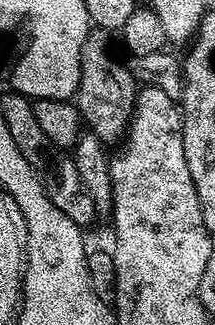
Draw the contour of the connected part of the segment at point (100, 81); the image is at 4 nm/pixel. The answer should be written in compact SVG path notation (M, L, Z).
M91 29L80 48L80 84L76 105L89 133L96 135L103 144L111 144L130 129L140 86L134 83L133 72L120 59L114 58L106 38L109 38L107 31Z

